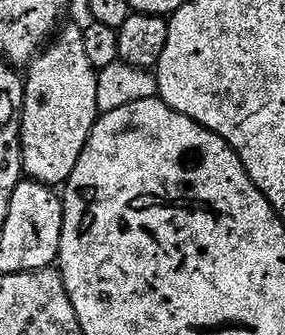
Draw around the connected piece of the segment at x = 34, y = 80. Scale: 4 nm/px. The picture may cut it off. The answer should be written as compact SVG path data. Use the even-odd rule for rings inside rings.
M78 25L66 26L60 35L57 33L47 43L48 51L44 55L41 53L31 59L27 67L29 70L26 71L20 134L24 158L23 173L29 179L43 183L49 188L60 188L67 183L86 148L88 137L92 135L92 127L95 126L98 117L98 72L86 57L84 30Z

